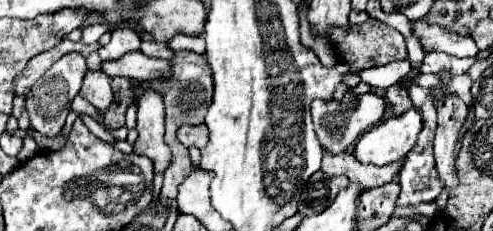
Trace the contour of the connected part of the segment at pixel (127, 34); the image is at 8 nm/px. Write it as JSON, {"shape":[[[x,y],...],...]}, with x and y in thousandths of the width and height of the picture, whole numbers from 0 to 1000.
{"shape":[[[239,117],[227,134],[223,186],[207,195],[199,212],[199,238],[207,264],[223,264],[223,255],[239,255],[239,247],[247,247],[247,229],[272,221],[272,212],[284,212],[284,152],[272,126]]]}

